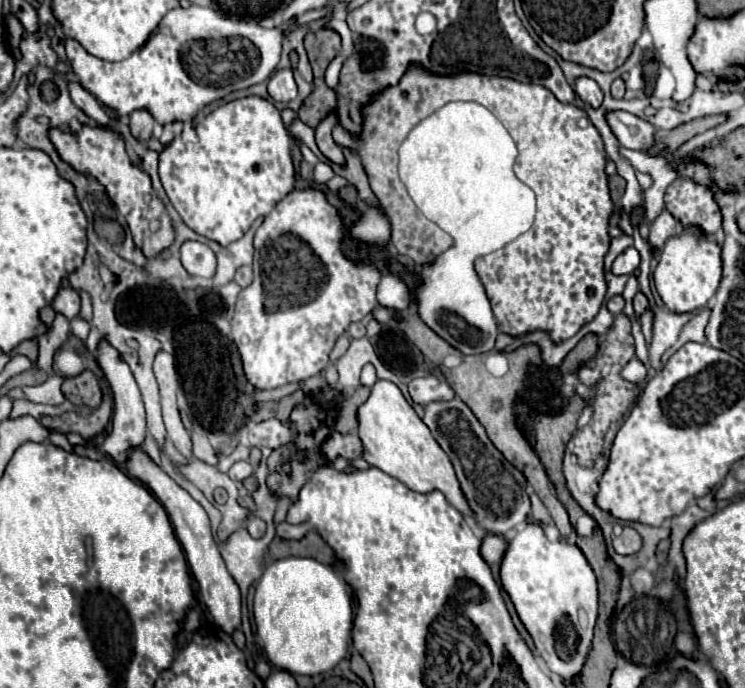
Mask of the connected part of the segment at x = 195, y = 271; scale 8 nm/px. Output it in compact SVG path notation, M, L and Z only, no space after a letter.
M188 241L180 247L180 259L184 269L194 277L212 279L216 275L216 255L214 251L198 241Z

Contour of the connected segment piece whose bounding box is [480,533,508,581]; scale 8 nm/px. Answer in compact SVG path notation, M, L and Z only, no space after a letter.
M488 533L484 539L482 539L482 557L484 561L490 565L496 581L498 581L498 569L500 569L500 563L504 559L504 553L506 553L506 547L508 547L508 541L502 537L502 535L494 535L494 533Z

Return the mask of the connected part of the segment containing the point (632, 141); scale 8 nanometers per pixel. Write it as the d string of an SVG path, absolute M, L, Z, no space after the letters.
M626 111L608 113L606 119L622 147L636 149L636 151L648 151L656 145L656 127L652 123L632 113L626 113Z

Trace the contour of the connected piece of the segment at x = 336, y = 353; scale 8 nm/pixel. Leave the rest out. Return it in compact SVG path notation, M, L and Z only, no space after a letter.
M342 335L338 341L336 341L336 345L334 345L334 349L332 349L332 353L330 353L330 361L336 361L336 359L340 359L344 353L346 353L346 349L348 349L348 345L350 345L350 337L346 337L346 335Z

